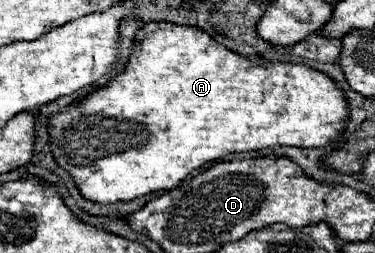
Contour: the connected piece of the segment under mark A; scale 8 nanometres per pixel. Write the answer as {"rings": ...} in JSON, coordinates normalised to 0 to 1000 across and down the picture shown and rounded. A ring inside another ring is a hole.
{"rings":[[[397,87],[381,111],[365,119],[360,134],[360,190],[349,206],[349,229],[333,261],[333,277],[312,300],[301,300],[275,348],[243,364],[205,411],[184,411],[173,435],[157,451],[141,451],[131,466],[131,577],[147,640],[179,672],[205,727],[216,775],[227,791],[259,798],[259,806],[301,806],[323,791],[355,791],[365,775],[387,775],[419,751],[456,751],[483,727],[483,711],[547,656],[552,640],[573,640],[605,609],[621,601],[669,601],[669,593],[701,593],[701,585],[733,585],[733,577],[797,577],[797,585],[856,585],[915,522],[925,498],[925,395],[920,372],[893,340],[893,324],[867,300],[851,277],[835,277],[808,253],[776,253],[776,245],[717,245],[717,237],[664,237],[653,221],[637,221],[600,182],[579,174],[563,142],[547,142],[541,119],[515,111],[515,103],[477,103],[456,87]]]}

